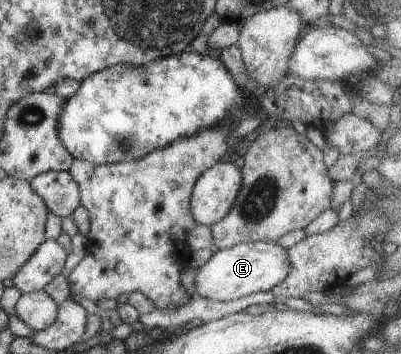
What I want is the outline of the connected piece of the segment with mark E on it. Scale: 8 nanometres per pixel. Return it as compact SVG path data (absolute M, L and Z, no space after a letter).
M276 241L241 242L219 249L204 265L193 269L194 294L212 301L228 302L256 292L268 292L288 275L288 271L286 249Z

